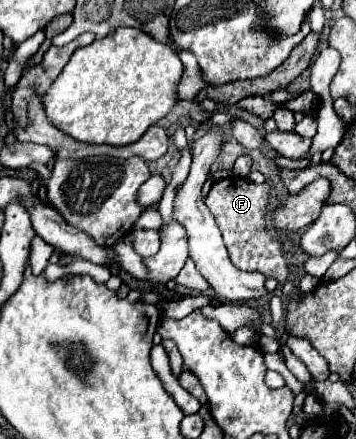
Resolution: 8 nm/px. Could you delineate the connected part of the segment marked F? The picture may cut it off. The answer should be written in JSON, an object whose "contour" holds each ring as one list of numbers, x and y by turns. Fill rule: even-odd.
{"contour":[[229,176,223,180,217,180,207,198,205,204,215,216,215,222,223,234,223,242,227,246,231,262,245,272,261,272,267,278,275,278,279,284,283,284,289,276,289,266,285,262,285,252,281,246,281,240,267,228,267,210,269,210,269,198,271,198,271,184,253,184,247,178]]}

